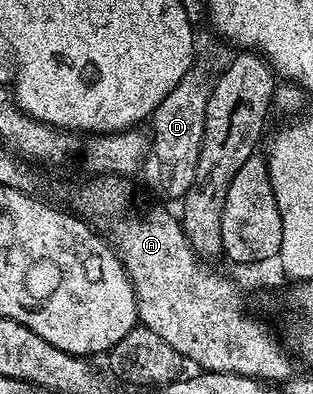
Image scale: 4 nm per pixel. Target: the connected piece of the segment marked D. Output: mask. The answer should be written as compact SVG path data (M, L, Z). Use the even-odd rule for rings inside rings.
M211 38L195 48L190 69L150 116L152 131L142 176L158 194L169 195L176 201L183 200L190 185L194 185L194 173L198 173L198 153L202 149L202 133L206 125L206 101L210 101L214 85L222 73L226 73L234 58L233 48L227 42Z

